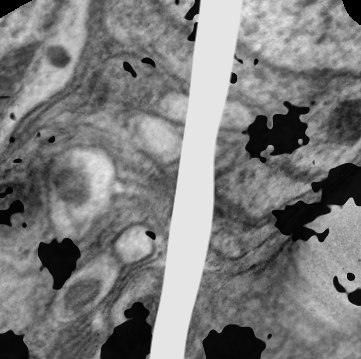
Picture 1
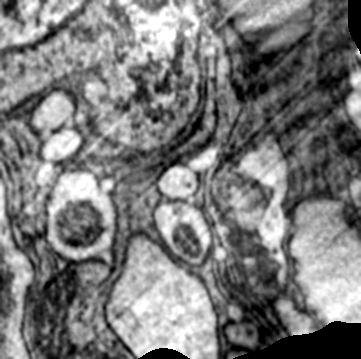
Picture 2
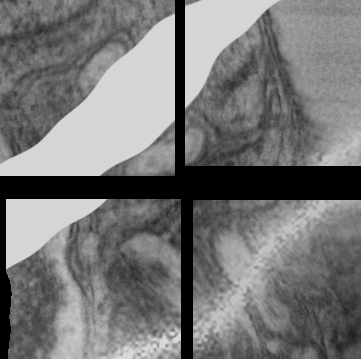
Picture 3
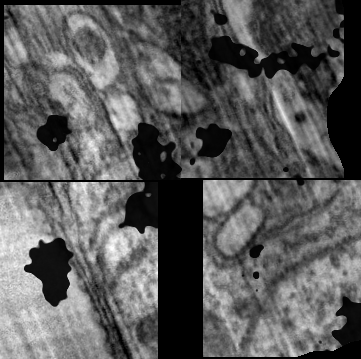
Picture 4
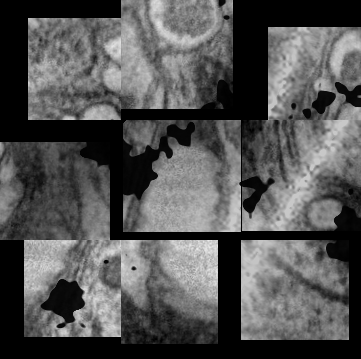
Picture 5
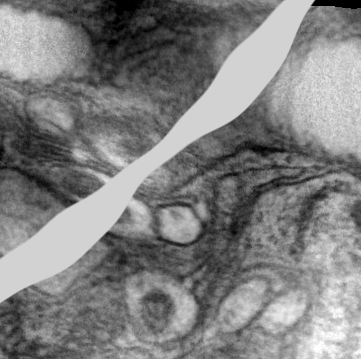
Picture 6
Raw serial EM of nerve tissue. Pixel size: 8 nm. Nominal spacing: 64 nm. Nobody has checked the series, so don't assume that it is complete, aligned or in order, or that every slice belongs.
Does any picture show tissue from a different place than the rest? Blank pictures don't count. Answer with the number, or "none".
none

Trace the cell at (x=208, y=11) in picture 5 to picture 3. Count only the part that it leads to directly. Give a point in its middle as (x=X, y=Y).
(x=169, y=274)

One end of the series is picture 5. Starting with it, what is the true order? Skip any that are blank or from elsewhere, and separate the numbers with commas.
5, 2, 6, 1, 3, 4

